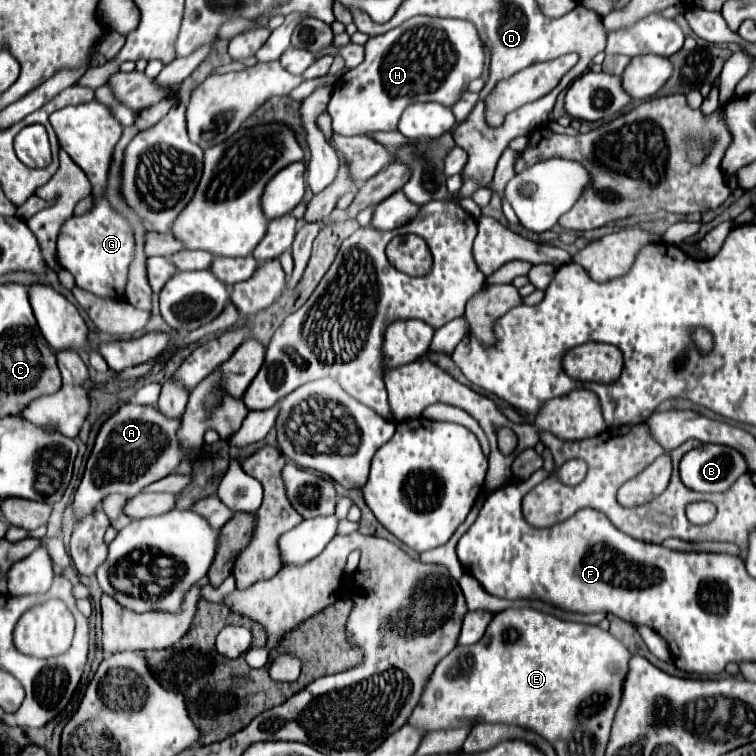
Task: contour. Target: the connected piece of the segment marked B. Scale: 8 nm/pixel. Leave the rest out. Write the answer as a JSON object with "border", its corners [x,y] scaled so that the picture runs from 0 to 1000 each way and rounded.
{"border":[[[948,587],[925,590],[898,611],[903,640],[922,651],[956,651],[985,624],[985,606],[975,595]]]}

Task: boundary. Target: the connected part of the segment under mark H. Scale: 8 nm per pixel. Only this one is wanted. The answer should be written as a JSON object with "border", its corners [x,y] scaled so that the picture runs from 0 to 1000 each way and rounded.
{"border":[[[549,21],[512,45],[488,50],[483,79],[443,108],[433,143],[440,156],[440,172],[454,180],[525,172],[530,148],[546,135],[573,132],[599,140],[618,119],[618,108],[636,101],[639,85],[639,56],[623,29]]]}

